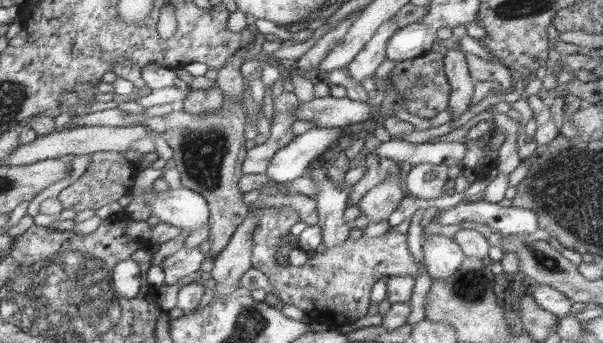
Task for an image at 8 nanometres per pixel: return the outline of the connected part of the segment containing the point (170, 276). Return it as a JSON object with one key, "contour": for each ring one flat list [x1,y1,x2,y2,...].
{"contour":[[198,246,194,248,181,247,174,254,167,256,161,262,165,273,165,284,171,286,181,278,199,270,205,256,206,254,199,251]]}

